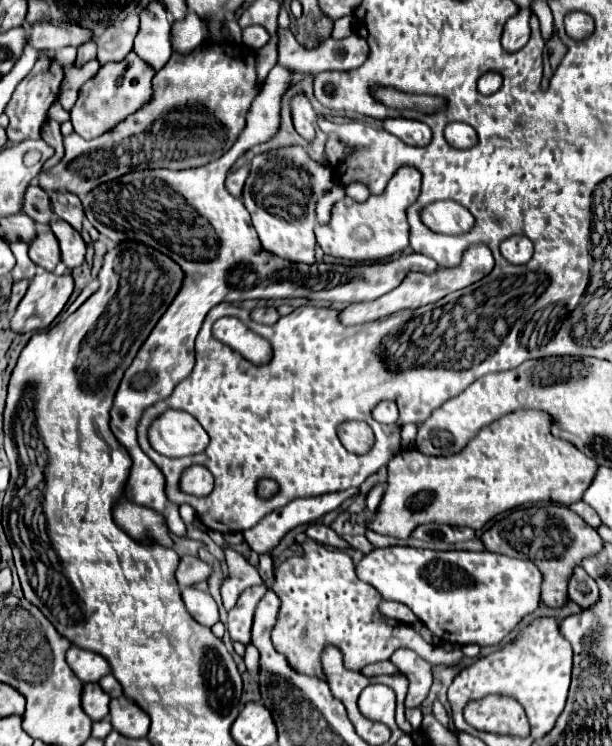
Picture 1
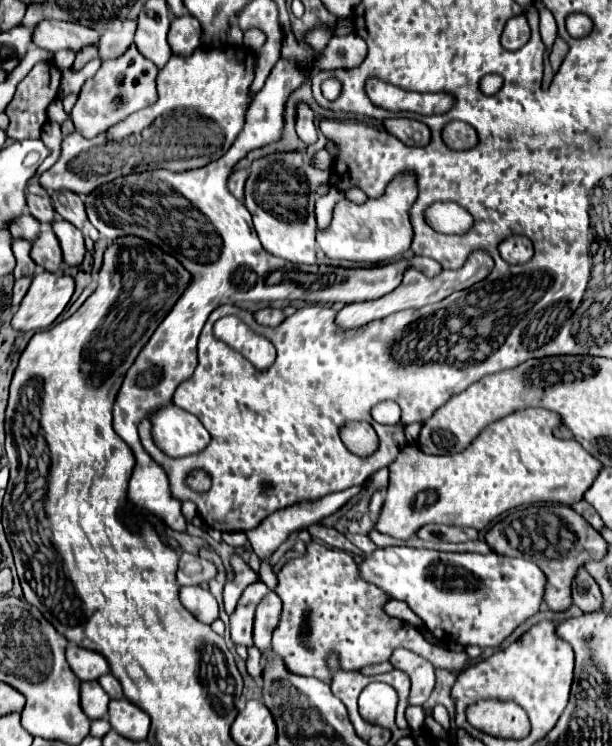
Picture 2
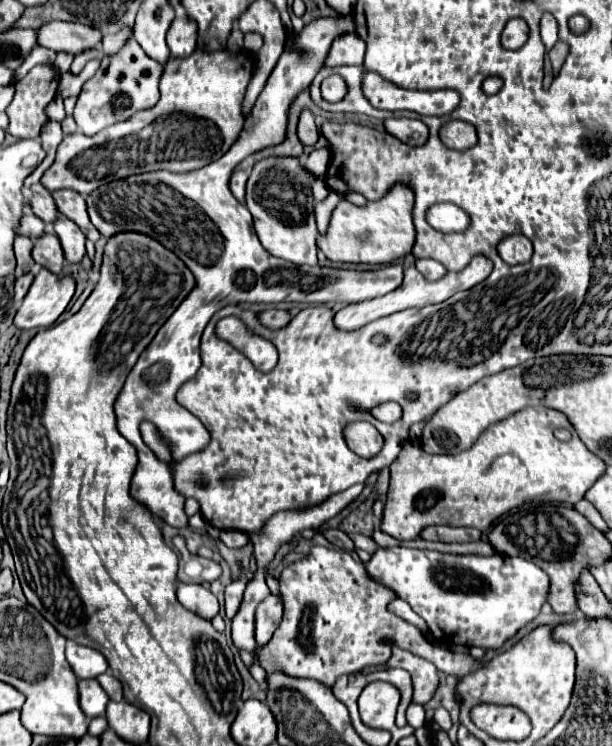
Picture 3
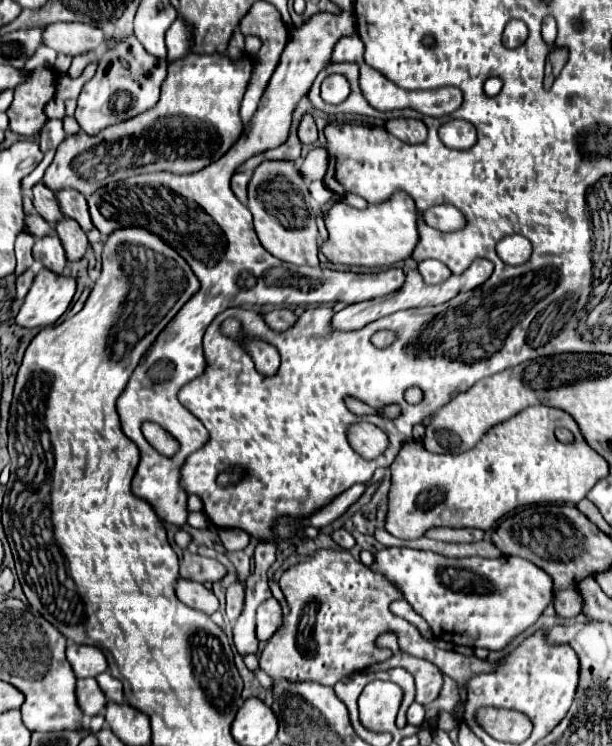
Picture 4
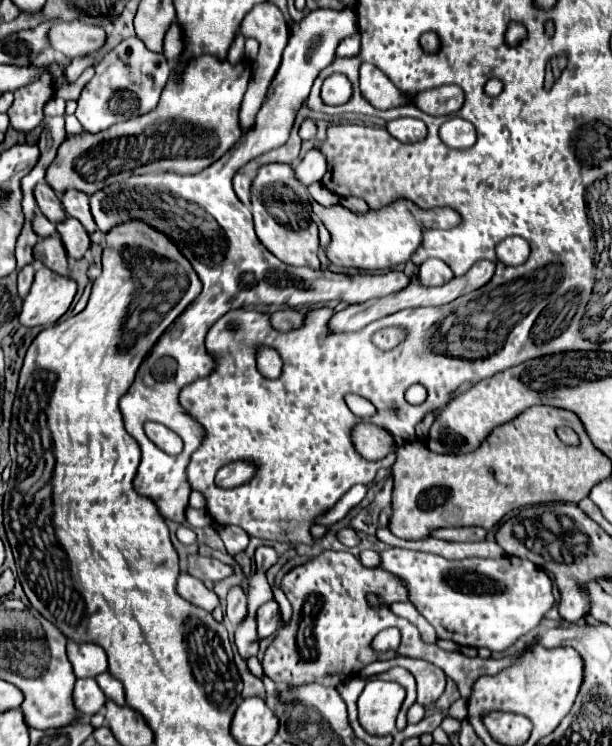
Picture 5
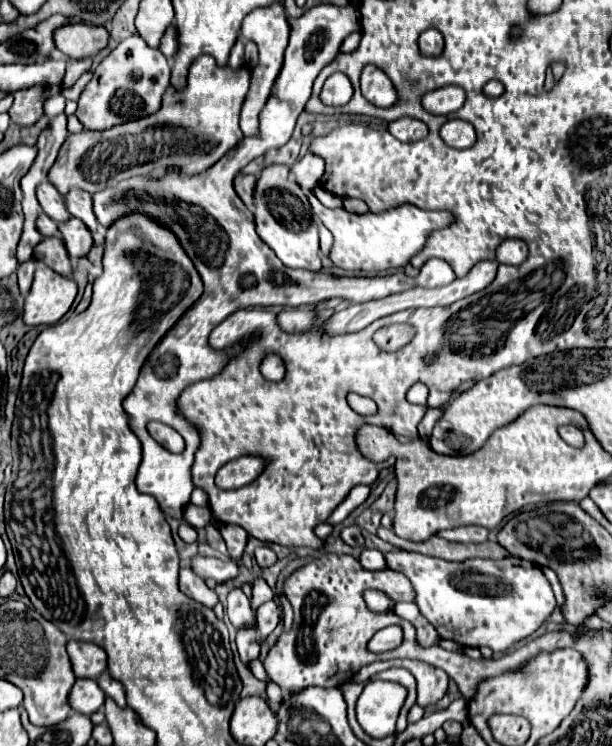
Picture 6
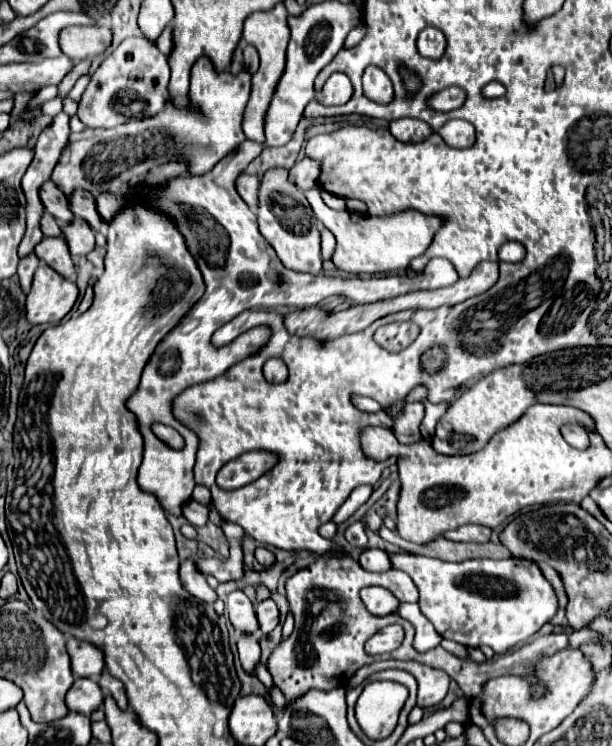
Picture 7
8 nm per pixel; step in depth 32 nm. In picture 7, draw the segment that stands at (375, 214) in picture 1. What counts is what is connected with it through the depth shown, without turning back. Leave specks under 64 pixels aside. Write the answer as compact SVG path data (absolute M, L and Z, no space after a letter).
M320 186L306 192L306 198L318 216L318 220L334 234L336 250L332 254L332 262L336 268L352 272L352 274L382 274L404 270L412 258L420 256L432 236L442 228L444 220L440 216L426 216L412 208L404 212L392 212L386 216L372 214L356 214L348 210L332 210L320 198Z

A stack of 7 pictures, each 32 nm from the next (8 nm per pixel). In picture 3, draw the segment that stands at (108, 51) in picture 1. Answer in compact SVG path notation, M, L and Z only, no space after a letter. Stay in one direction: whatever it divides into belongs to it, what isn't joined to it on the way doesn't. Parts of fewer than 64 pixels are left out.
M124 26L122 30L118 30L114 34L106 34L102 38L102 52L104 52L104 56L116 54L130 38L132 38L132 28L128 28L128 26Z

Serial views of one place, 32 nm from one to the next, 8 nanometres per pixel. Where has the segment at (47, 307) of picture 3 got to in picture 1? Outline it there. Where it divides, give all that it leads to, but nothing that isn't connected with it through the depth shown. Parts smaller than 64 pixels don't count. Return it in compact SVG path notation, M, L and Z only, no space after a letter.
M38 272L32 278L26 296L20 300L10 320L10 328L18 334L48 328L68 302L72 290L74 290L72 276Z

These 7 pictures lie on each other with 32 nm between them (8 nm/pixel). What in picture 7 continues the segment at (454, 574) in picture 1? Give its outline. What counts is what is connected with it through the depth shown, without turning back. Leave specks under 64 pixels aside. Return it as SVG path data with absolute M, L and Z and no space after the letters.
M390 554L392 556L392 568L398 568L402 572L408 572L412 576L412 582L418 588L418 606L422 614L434 624L436 632L442 638L454 640L462 646L478 648L478 646L490 646L496 654L508 652L518 642L524 642L532 634L540 630L542 624L546 624L558 608L556 594L550 586L550 582L544 578L540 568L530 560L520 558L506 558L506 560L466 560L460 564L446 564L438 558L428 558L420 554Z

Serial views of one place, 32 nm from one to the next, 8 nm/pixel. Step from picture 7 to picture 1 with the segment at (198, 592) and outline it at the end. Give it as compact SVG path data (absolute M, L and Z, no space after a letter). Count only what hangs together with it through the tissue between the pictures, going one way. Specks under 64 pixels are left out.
M184 588L182 590L182 600L186 604L186 610L190 612L190 616L196 622L212 628L220 620L218 618L218 606L208 592L200 592L196 588Z

